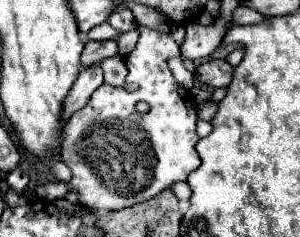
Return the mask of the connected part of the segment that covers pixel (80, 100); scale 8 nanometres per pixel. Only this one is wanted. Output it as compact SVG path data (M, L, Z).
M93 64L91 68L83 68L79 78L75 80L67 100L65 100L65 110L63 110L63 120L69 120L69 116L83 108L91 94L103 84L103 68L99 64Z

